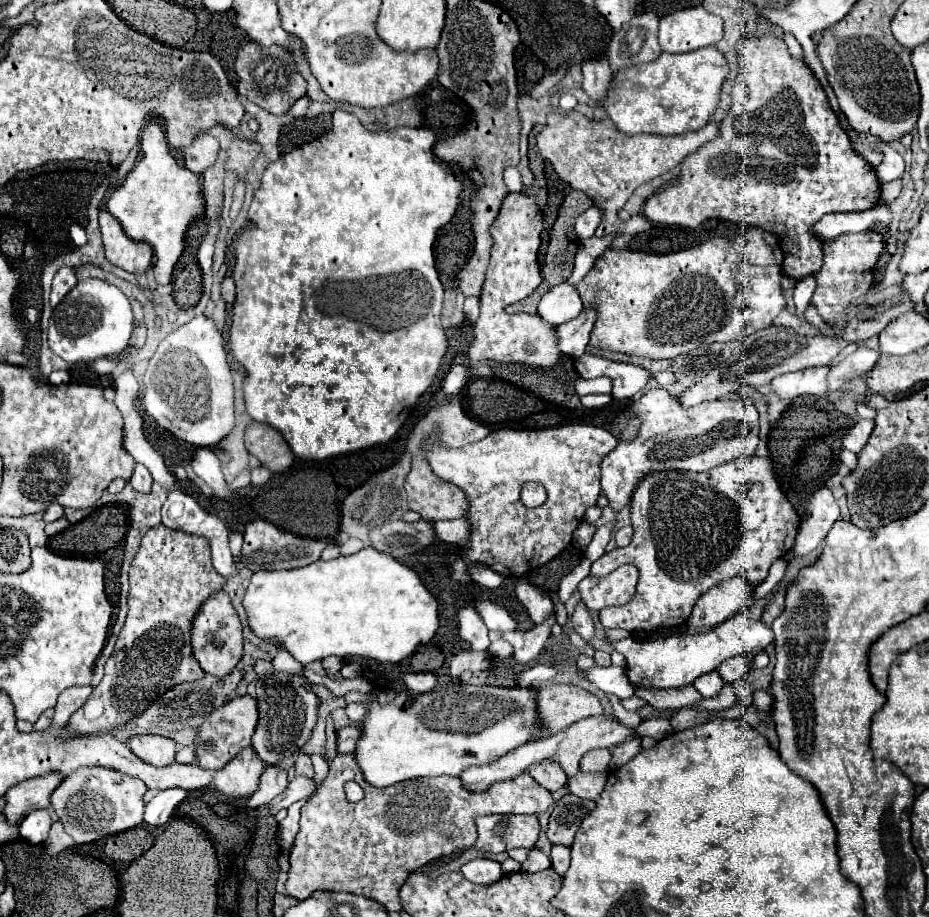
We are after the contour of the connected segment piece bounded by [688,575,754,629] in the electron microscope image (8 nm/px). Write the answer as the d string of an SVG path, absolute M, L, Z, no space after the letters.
M740 575L736 579L728 579L716 587L710 587L696 601L688 625L692 629L710 629L726 621L738 609L750 607L754 603L752 595L754 587L748 587L748 579L740 579Z

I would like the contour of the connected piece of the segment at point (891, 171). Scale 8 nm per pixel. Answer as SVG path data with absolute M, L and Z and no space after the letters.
M858 133L858 137L860 137L866 145L874 145L874 147L880 147L880 149L884 151L884 161L882 161L882 165L876 169L880 183L886 183L886 181L892 181L892 179L902 177L902 173L904 173L904 159L902 159L900 153L896 153L888 143L880 141L878 137L864 135L864 133Z

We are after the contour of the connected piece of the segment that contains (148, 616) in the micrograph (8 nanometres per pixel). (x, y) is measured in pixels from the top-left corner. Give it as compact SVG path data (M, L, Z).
M162 523L150 529L130 567L128 615L114 653L106 661L106 673L88 701L72 715L66 733L112 731L144 711L152 699L170 687L202 679L204 671L190 647L190 627L204 599L220 591L224 583L224 577L212 567L210 545L204 537L174 531Z

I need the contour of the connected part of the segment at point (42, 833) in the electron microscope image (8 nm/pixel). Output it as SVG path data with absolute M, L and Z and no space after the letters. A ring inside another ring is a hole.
M36 809L36 811L30 811L24 821L20 823L20 837L32 845L38 845L38 843L44 843L46 837L48 837L48 831L50 831L50 815L46 809Z

